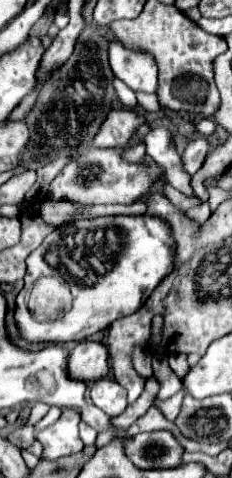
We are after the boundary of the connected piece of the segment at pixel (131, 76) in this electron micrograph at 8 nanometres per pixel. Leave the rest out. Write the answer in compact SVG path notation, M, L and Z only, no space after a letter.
M114 39L110 41L110 67L130 89L156 93L158 65L146 51L128 49L122 41Z

